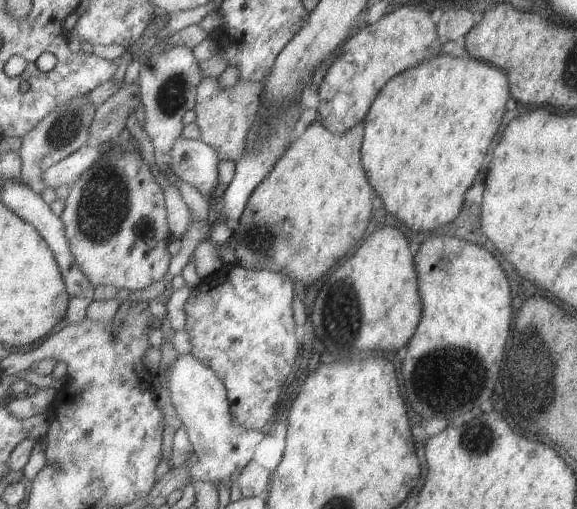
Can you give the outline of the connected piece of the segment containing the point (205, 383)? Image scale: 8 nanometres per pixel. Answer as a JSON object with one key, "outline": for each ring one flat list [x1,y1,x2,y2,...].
{"outline":[[192,352,179,353,166,372,165,381,171,402,187,429,188,439,194,448,193,460,190,461,190,483,224,483,227,487,238,483,242,471,255,457,255,449,263,441,265,432,245,429,243,425,236,424,225,382]]}

